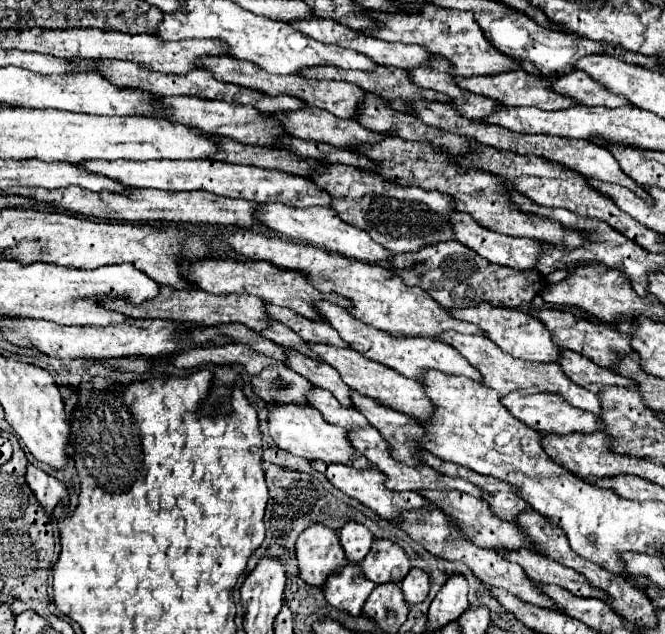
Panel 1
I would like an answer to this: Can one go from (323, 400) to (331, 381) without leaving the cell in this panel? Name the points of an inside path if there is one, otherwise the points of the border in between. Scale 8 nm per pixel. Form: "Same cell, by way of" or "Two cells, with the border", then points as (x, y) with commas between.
Two cells, with the border (314, 386), (320, 387), (325, 391), (330, 391), (343, 405), (345, 405), (345, 407), (352, 406)

